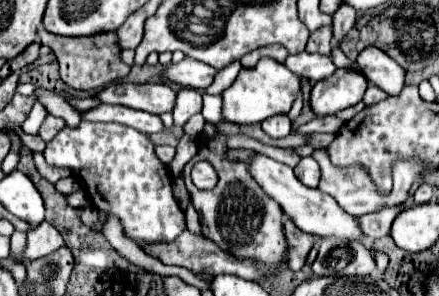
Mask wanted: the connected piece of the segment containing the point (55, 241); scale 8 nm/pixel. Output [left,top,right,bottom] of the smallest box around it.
[24,221,64,261]

